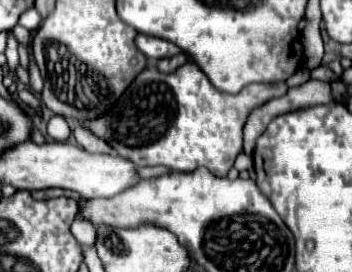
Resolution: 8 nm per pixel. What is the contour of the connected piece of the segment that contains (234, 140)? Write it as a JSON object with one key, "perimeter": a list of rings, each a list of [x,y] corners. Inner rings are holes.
{"perimeter":[[[187,62],[179,66],[179,70],[171,74],[159,72],[153,64],[149,64],[137,78],[131,82],[131,86],[121,94],[119,102],[107,110],[107,114],[101,114],[99,118],[91,122],[81,122],[87,130],[91,130],[95,136],[103,138],[111,150],[137,166],[167,166],[175,172],[193,172],[197,168],[207,168],[211,174],[223,178],[227,176],[229,168],[235,162],[235,156],[243,150],[243,124],[251,108],[257,108],[265,104],[271,98],[283,96],[287,92],[285,82],[277,84],[249,84],[237,94],[227,94],[211,86],[205,72],[193,64]]]}

